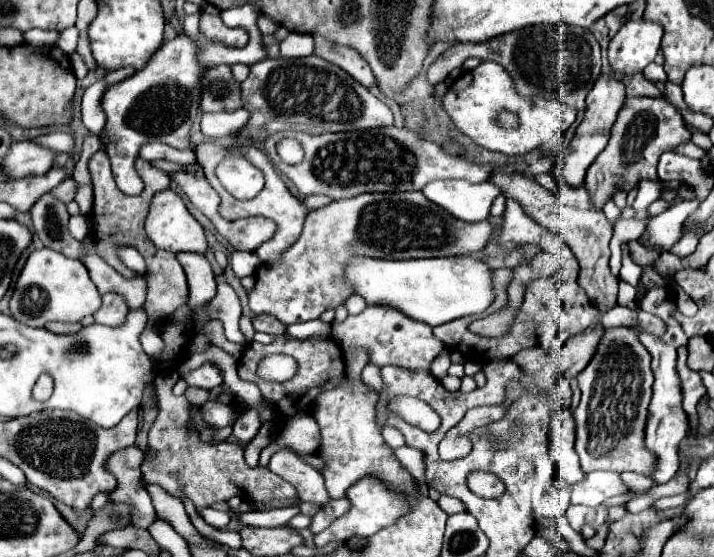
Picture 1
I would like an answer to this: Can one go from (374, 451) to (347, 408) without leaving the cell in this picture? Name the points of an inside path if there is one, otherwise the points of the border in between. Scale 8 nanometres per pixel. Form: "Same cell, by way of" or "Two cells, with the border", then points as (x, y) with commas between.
Same cell, by way of (356, 432)

